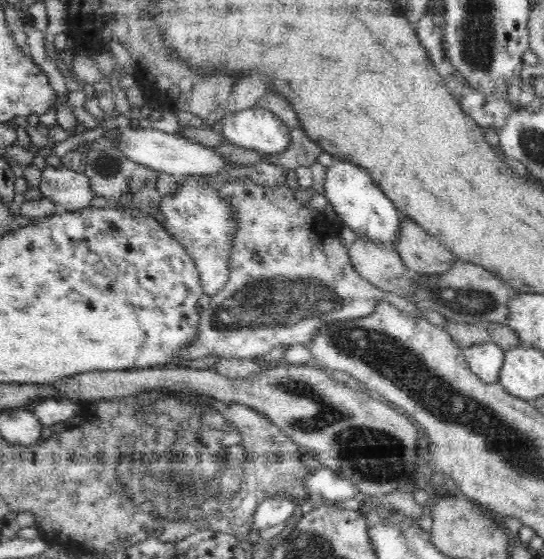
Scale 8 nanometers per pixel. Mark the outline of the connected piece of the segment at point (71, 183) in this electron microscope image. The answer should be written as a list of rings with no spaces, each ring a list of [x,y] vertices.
[[[46,167],[39,187],[42,196],[52,200],[60,211],[78,211],[89,207],[94,192],[84,173],[65,167]]]

